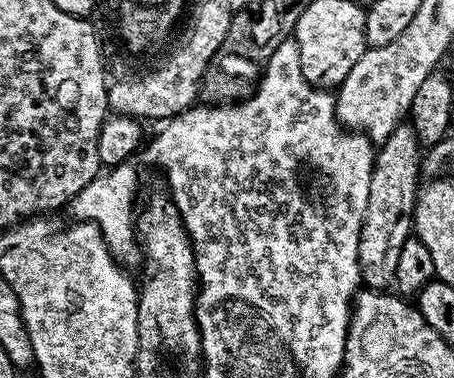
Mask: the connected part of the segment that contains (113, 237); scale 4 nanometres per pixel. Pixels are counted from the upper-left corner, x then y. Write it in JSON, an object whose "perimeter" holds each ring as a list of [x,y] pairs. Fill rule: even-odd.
{"perimeter":[[[122,164],[94,178],[91,184],[87,184],[87,188],[83,188],[83,192],[73,197],[71,203],[72,217],[99,226],[113,257],[122,264],[128,263],[128,258],[133,253],[136,255],[139,250],[139,242],[135,237],[135,205],[133,206],[136,194],[137,170],[133,164]]]}

